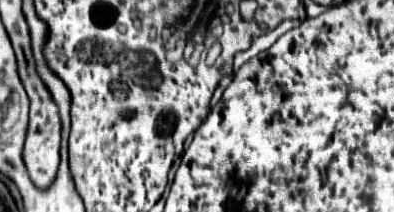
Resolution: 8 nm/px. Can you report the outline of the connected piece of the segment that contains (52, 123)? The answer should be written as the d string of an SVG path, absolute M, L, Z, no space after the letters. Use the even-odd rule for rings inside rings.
M24 84L30 98L30 124L24 152L36 152L36 160L28 160L28 176L56 176L60 164L60 118L54 100L50 106L36 90L36 84Z

